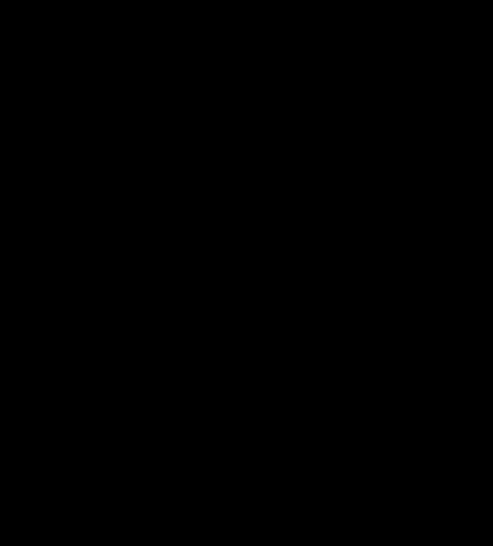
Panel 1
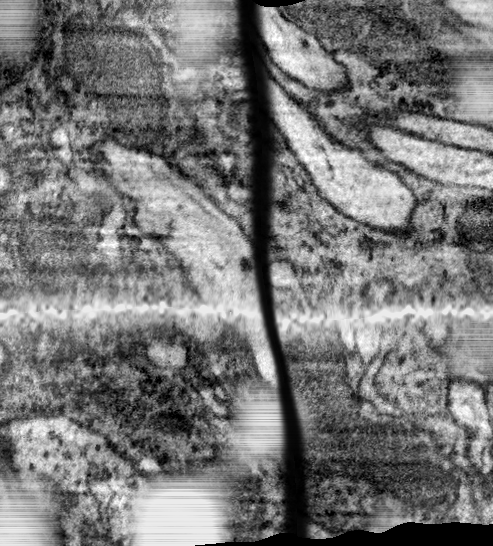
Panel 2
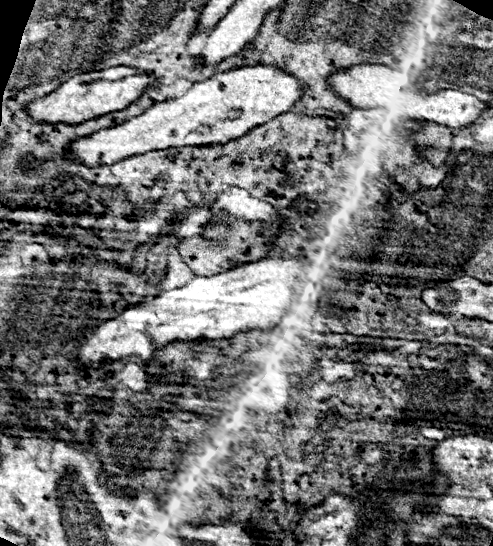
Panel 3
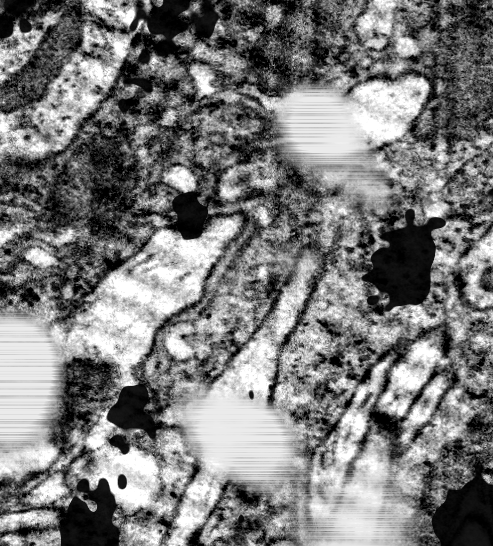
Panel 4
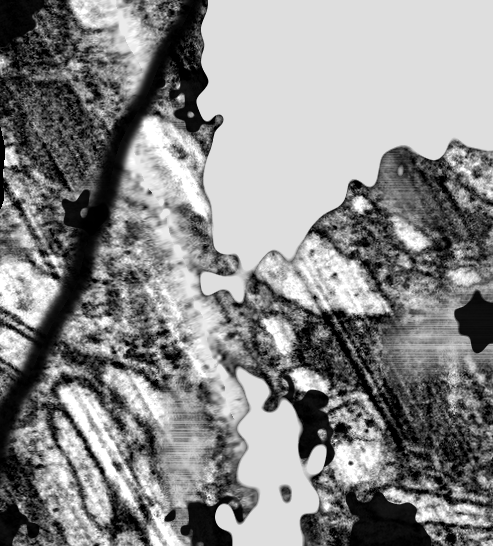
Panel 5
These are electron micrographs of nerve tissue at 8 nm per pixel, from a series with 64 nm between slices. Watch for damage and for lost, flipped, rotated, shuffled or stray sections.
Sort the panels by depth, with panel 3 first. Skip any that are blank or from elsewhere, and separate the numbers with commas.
3, 2, 5, 4

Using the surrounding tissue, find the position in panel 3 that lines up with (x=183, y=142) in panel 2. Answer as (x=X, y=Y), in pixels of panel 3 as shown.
(x=94, y=292)

